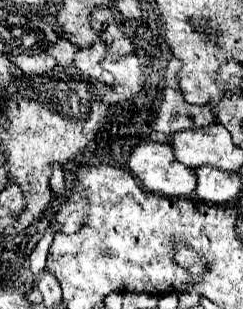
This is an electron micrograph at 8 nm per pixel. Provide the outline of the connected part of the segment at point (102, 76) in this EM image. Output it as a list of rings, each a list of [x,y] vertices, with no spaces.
[[[99,41],[89,49],[81,49],[75,55],[73,63],[75,63],[75,67],[81,69],[82,74],[87,79],[95,78],[102,83],[111,84],[113,78],[109,76],[109,73],[105,73],[103,67],[101,67],[101,61],[105,59],[105,53],[107,53],[107,43]]]

